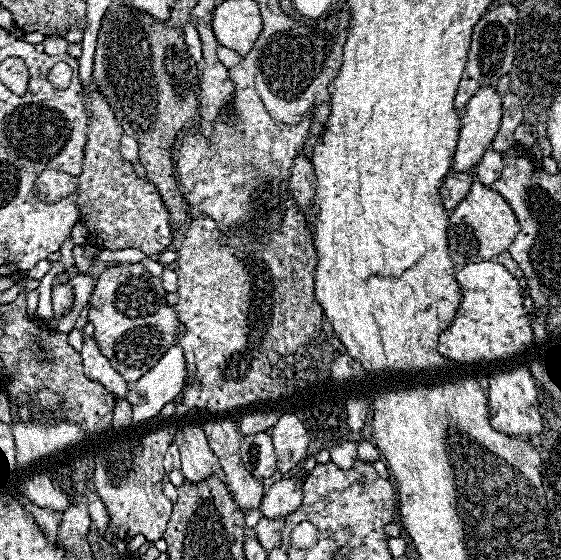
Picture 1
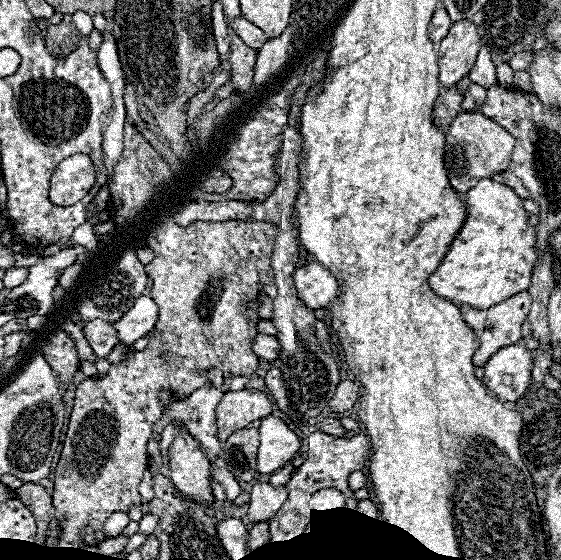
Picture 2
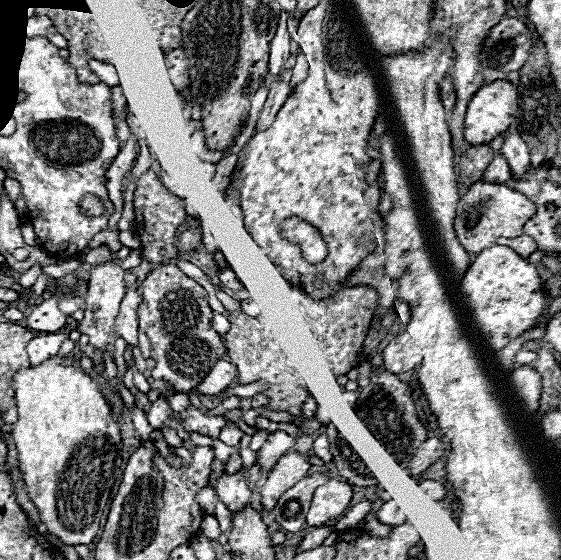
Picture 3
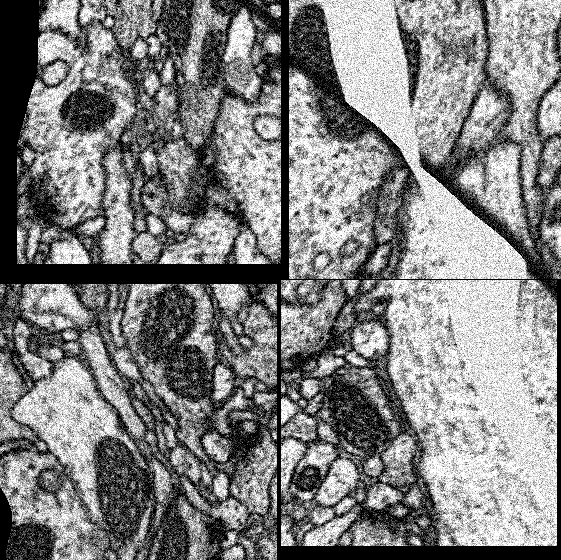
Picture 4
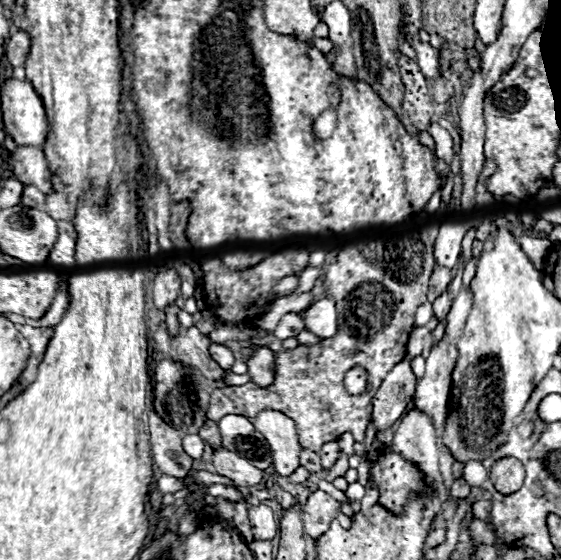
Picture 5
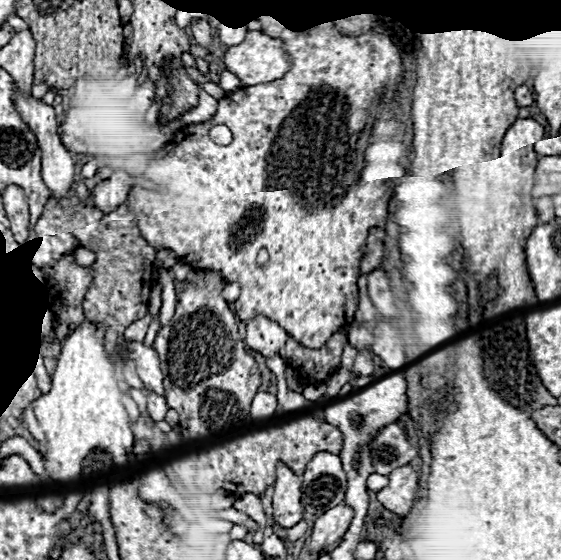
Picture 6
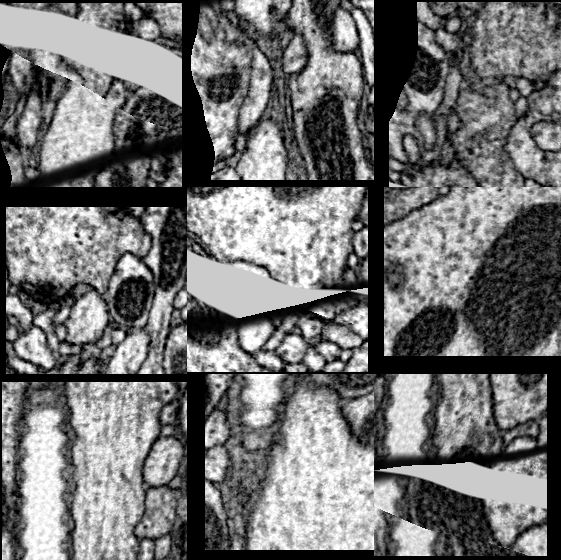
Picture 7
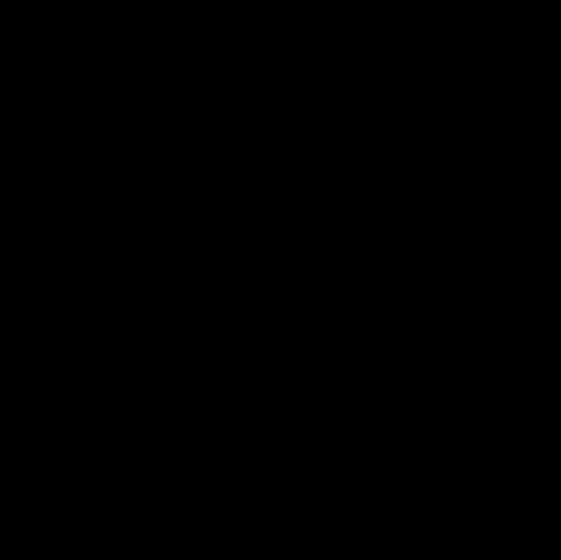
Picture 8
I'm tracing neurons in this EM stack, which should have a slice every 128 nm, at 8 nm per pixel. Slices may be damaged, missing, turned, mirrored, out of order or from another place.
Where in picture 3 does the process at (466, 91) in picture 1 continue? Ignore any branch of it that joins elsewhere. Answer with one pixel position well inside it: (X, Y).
(448, 94)

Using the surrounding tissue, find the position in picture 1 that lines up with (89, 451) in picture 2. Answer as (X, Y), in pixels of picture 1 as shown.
(115, 470)

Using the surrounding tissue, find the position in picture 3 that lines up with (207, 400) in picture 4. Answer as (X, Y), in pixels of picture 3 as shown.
(207, 389)

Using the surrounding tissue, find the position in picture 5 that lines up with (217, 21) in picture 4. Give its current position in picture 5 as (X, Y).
(361, 19)

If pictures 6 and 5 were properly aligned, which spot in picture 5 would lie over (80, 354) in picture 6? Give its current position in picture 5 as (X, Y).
(508, 236)

